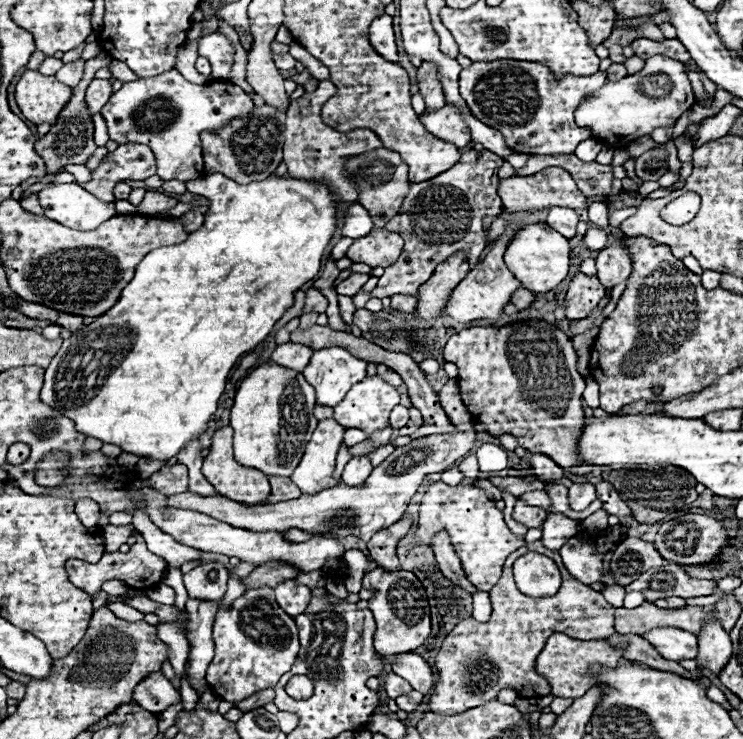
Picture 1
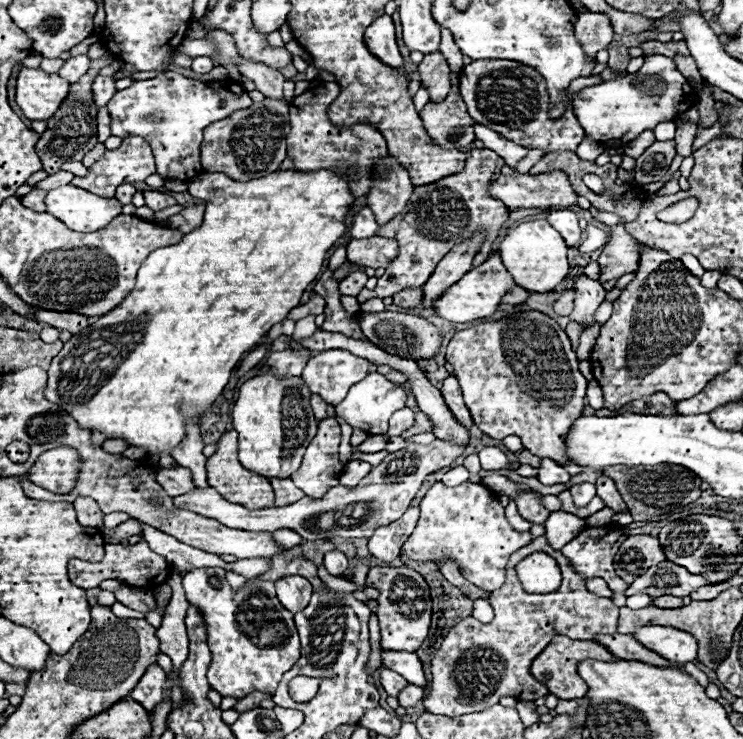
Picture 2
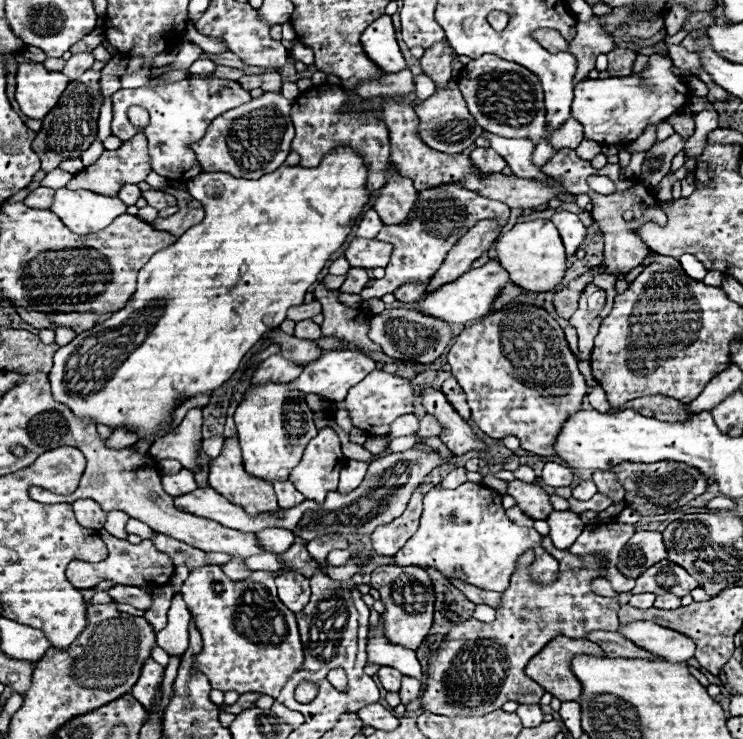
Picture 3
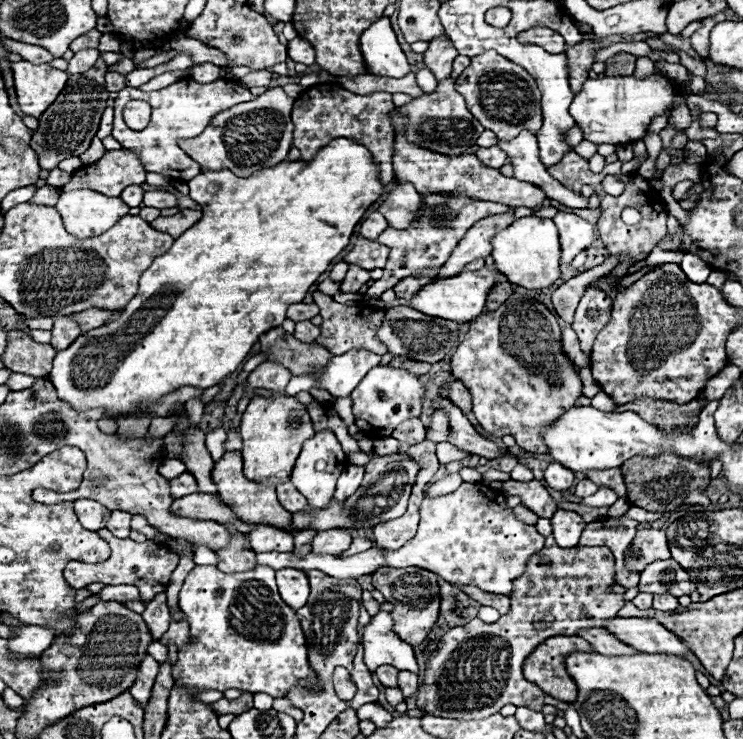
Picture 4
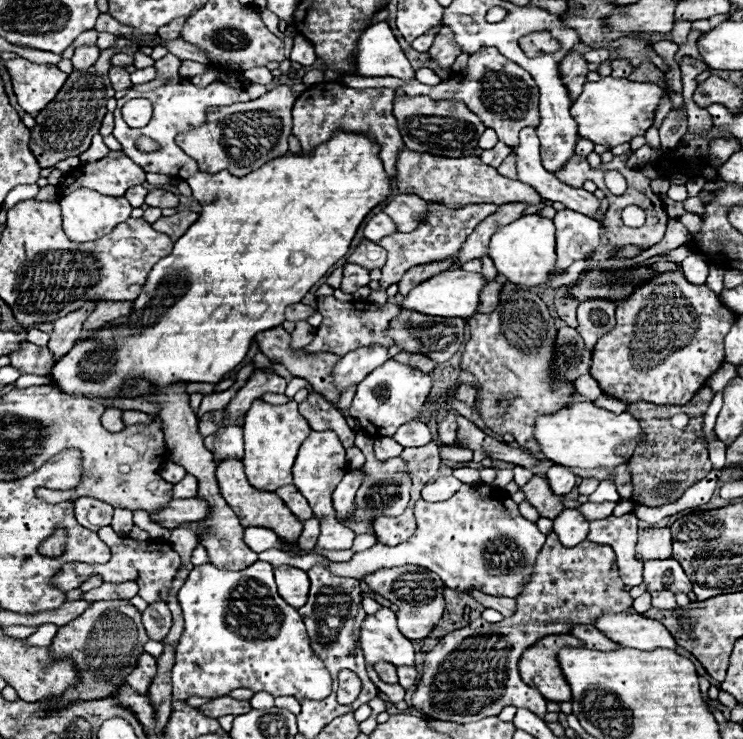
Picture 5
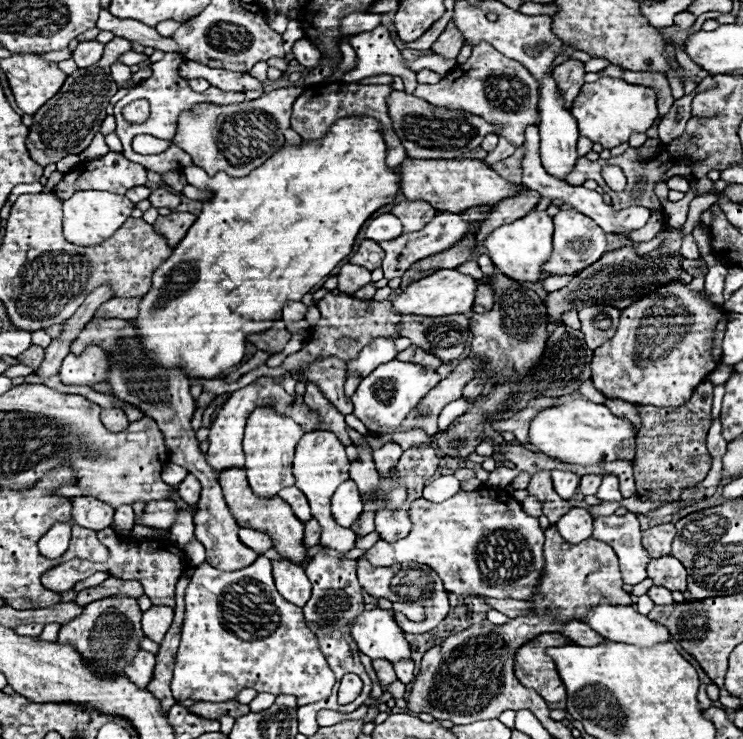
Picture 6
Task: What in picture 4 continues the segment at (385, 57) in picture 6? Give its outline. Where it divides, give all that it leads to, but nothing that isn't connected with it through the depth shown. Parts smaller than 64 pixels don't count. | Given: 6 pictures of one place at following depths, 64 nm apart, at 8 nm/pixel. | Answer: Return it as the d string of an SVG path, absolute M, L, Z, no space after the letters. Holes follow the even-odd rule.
M388 18L376 20L368 30L362 32L360 52L368 74L390 78L402 78L410 74L410 64L396 40Z

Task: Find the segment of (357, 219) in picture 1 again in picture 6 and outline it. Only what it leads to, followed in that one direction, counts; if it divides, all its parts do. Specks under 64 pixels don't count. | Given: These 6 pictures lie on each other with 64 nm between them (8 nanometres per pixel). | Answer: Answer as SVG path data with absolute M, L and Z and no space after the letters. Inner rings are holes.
M382 214L370 220L370 226L366 230L366 238L374 242L394 240L394 236L400 236L400 234L402 234L402 222L394 214Z

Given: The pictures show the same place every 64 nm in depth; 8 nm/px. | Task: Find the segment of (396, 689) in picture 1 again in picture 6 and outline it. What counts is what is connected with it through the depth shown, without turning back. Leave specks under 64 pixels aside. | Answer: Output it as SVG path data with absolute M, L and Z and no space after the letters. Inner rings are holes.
M372 660L374 662L374 670L378 672L378 680L382 686L390 686L394 680L396 680L396 674L394 674L394 668L388 660Z

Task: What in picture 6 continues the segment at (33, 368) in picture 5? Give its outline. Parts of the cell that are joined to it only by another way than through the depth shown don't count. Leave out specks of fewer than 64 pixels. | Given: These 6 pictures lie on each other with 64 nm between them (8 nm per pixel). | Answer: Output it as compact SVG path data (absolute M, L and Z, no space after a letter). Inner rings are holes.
M32 344L24 354L18 356L18 360L20 360L20 364L28 364L28 366L32 366L36 370L38 364L44 360L44 348Z

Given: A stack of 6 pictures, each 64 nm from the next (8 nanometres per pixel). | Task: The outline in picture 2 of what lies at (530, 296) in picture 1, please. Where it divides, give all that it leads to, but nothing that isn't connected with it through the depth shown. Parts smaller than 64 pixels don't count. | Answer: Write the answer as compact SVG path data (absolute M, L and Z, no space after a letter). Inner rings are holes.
M514 286L514 288L510 288L510 292L506 292L506 296L502 298L502 304L522 304L528 298L528 294L530 294L528 290Z

